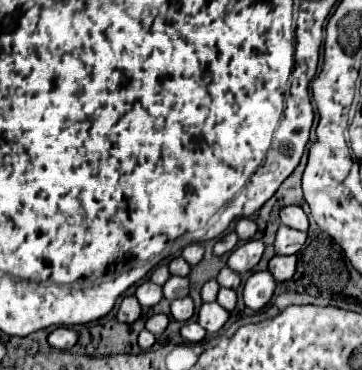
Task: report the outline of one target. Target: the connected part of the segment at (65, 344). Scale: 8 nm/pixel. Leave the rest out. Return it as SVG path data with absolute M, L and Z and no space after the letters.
M56 328L48 336L48 344L56 350L68 350L76 344L76 340L78 340L78 334L72 328Z

